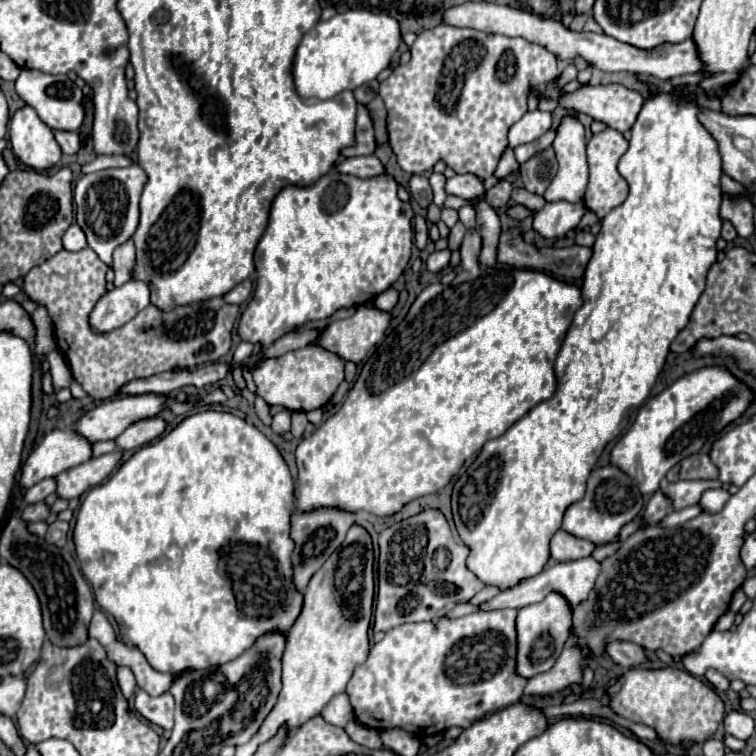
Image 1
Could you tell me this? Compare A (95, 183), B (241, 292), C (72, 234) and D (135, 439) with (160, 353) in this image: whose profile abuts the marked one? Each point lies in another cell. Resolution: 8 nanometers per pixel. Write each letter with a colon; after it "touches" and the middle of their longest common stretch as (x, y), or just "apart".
A: touches (98, 256)
B: touches (229, 302)
C: touches (75, 251)
D: apart

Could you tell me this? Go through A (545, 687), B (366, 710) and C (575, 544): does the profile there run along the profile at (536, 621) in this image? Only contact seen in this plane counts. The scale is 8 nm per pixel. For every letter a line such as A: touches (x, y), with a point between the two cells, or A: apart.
A: touches (554, 662)
B: touches (517, 648)
C: apart

